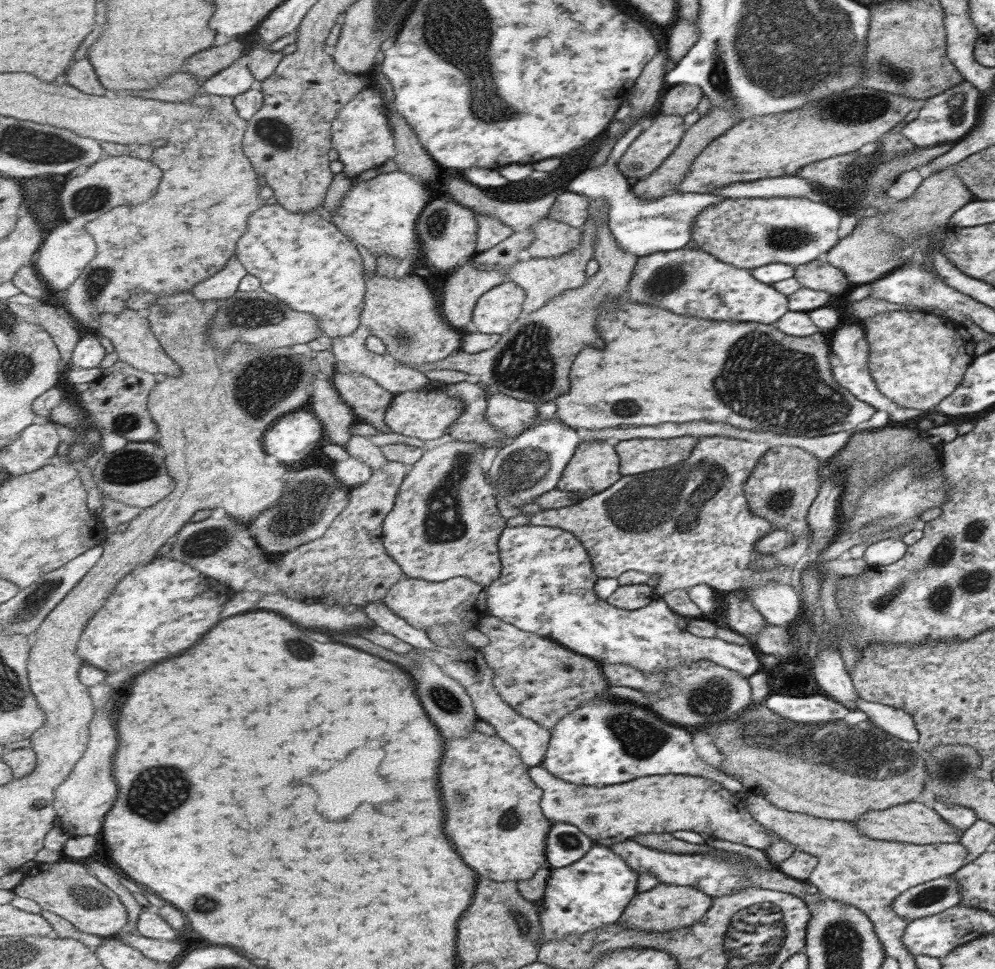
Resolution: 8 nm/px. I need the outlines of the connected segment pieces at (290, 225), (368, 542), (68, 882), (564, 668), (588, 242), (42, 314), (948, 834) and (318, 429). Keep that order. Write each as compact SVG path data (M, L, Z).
M278 202L265 205L251 216L251 224L239 240L239 258L249 270L249 274L261 278L265 290L276 296L289 308L318 316L322 334L330 338L353 334L362 320L362 312L366 307L368 286L363 276L365 260L357 246L335 223L325 220L319 212L289 212Z
M387 460L382 467L372 473L367 482L353 490L347 508L333 521L330 530L321 539L284 553L277 562L272 563L261 580L270 582L272 590L296 596L299 600L309 604L321 603L328 606L355 604L363 608L375 600L384 600L391 588L403 581L403 576L406 575L402 566L387 553L384 523L386 516L394 510L398 495L403 489L404 480L410 470L411 466L408 464Z
M61 860L36 864L13 891L23 898L35 899L45 910L66 918L87 934L114 937L130 924L129 911L123 900L99 882L86 865L77 862Z
M492 615L477 628L490 637L490 643L482 649L486 661L497 673L495 684L501 695L519 714L530 717L549 731L580 704L600 698L609 686L599 662L582 653L561 648L556 642L549 642L549 639L545 640L533 632L523 632Z
M591 218L586 220L582 228L581 243L574 250L565 255L547 258L530 258L518 261L507 270L507 278L519 285L524 290L524 301L521 305L521 313L530 313L543 307L554 296L561 295L563 291L575 290L586 282L586 267L593 263L594 238L596 226Z
M6 301L4 304L11 314L47 329L58 344L64 366L69 366L69 362L72 362L73 351L82 339L75 320L69 314L64 313L60 308L47 304L38 307L36 311L26 308L20 310L19 306Z
M917 801L898 804L885 810L867 811L865 815L861 815L857 820L851 820L858 828L863 836L871 837L874 840L897 841L907 844L933 844L945 843L951 844L958 842L962 832L947 824L943 817L938 815L934 809L928 808L923 803Z
M295 410L281 417L275 426L267 432L265 444L267 452L285 466L305 460L323 436L323 427L319 417L309 410Z

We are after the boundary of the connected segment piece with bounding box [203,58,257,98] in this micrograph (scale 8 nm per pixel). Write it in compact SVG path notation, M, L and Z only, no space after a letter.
M244 58L203 82L207 94L233 98L251 91L256 85Z

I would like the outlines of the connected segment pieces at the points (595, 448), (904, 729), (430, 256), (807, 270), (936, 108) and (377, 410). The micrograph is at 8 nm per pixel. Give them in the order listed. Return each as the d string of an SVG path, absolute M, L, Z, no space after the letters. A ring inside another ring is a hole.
M605 441L579 442L569 462L562 470L556 488L567 492L576 492L581 498L597 494L619 480L621 474L617 472L617 464L620 462L617 462L614 445Z
M857 700L854 709L861 710L877 728L905 743L918 742L918 729L910 713L891 705L877 704L874 701Z
M436 198L431 200L418 221L418 233L423 244L423 259L426 267L434 276L443 276L450 280L456 275L457 269L470 260L478 252L478 214L458 201Z
M814 260L794 267L793 277L803 288L825 291L831 294L847 293L852 287L842 269Z
M963 81L939 95L925 99L917 118L900 130L901 136L907 138L915 147L959 141L976 122L978 94L979 92L969 82Z
M357 371L336 373L332 380L342 399L354 408L359 417L365 418L373 427L383 433L393 432L392 428L386 423L388 408L395 397L392 392L383 388L374 378Z

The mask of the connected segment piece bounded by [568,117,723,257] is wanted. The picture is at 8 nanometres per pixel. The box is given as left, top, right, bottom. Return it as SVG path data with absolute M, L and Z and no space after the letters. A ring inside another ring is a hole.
M645 117L630 126L614 144L615 152L611 152L609 162L598 167L587 167L569 182L568 191L573 194L587 195L592 199L605 199L608 202L607 224L616 244L623 252L642 257L659 251L670 251L683 248L690 239L690 230L695 223L695 216L707 206L721 202L722 196L716 194L671 192L661 198L642 200L637 198L629 188L625 177L617 170L616 162L625 153L629 144L639 137L645 129L648 119Z

